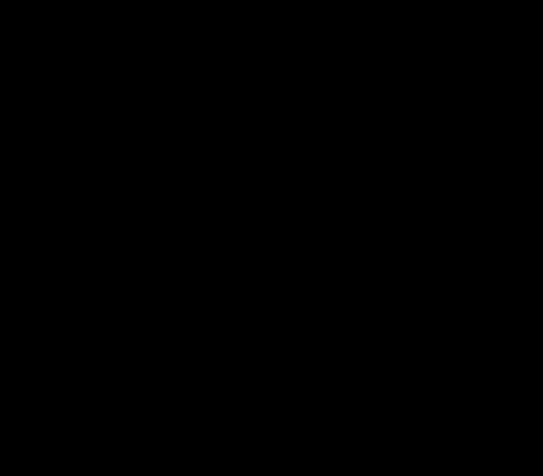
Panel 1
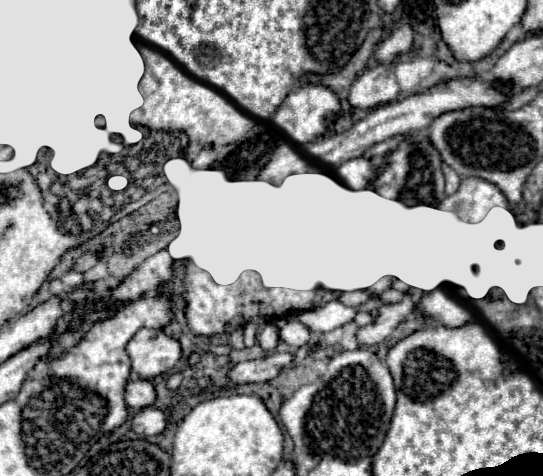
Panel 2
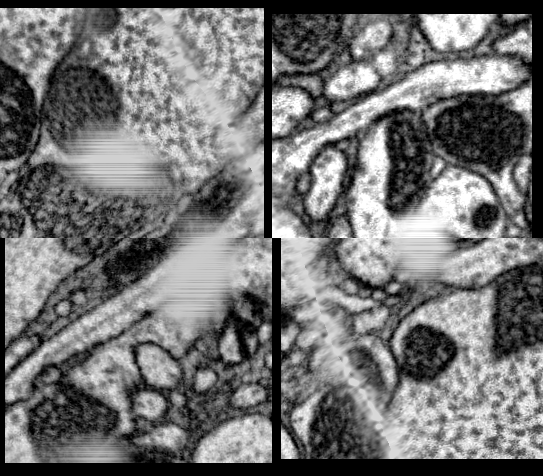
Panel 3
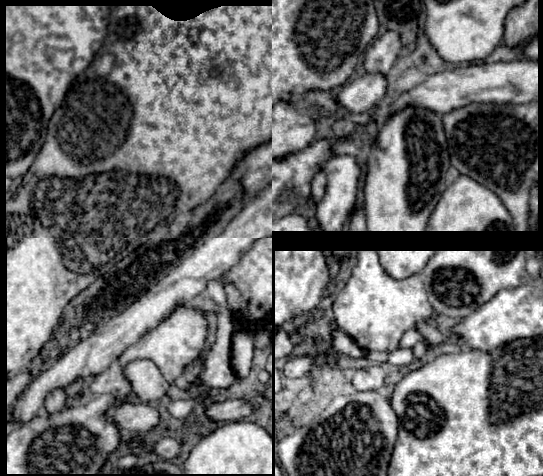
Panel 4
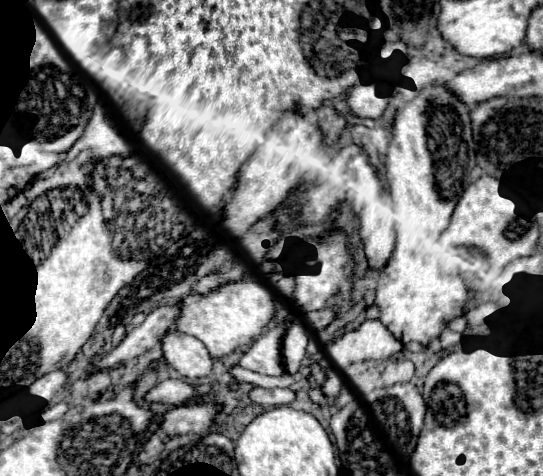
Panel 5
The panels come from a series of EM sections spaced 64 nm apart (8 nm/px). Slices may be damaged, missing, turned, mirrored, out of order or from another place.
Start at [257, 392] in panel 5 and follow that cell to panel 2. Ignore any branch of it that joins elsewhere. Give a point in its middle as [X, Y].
[267, 370]

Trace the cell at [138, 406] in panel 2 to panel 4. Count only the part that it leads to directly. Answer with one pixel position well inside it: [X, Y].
[138, 417]

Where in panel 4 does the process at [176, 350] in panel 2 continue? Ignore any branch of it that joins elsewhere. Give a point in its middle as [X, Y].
[146, 379]

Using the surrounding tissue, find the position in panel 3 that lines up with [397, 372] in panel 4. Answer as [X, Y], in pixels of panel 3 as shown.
[399, 312]

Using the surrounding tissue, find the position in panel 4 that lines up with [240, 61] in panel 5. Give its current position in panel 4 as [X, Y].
[233, 79]

